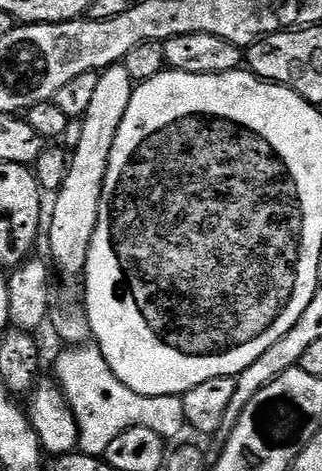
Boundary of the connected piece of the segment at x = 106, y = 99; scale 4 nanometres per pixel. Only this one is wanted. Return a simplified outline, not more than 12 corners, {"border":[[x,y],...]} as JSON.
{"border":[[97,74],[65,182],[52,202],[48,256],[80,278],[103,179],[135,82]]}

